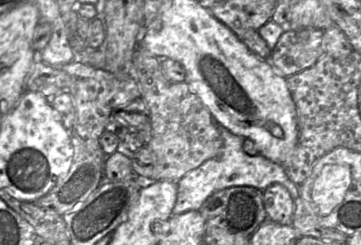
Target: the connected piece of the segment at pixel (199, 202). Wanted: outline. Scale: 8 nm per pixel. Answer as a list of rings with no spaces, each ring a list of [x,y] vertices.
[[[213,116],[212,123],[223,139],[221,153],[218,157],[205,161],[176,182],[177,200],[172,215],[180,215],[191,210],[199,211],[206,199],[213,193],[230,187],[250,186],[263,191],[270,185],[279,183],[289,191],[293,200],[300,196],[299,186],[289,179],[282,165],[262,155],[250,156],[246,154],[243,150],[243,142],[246,138],[233,134]]]

